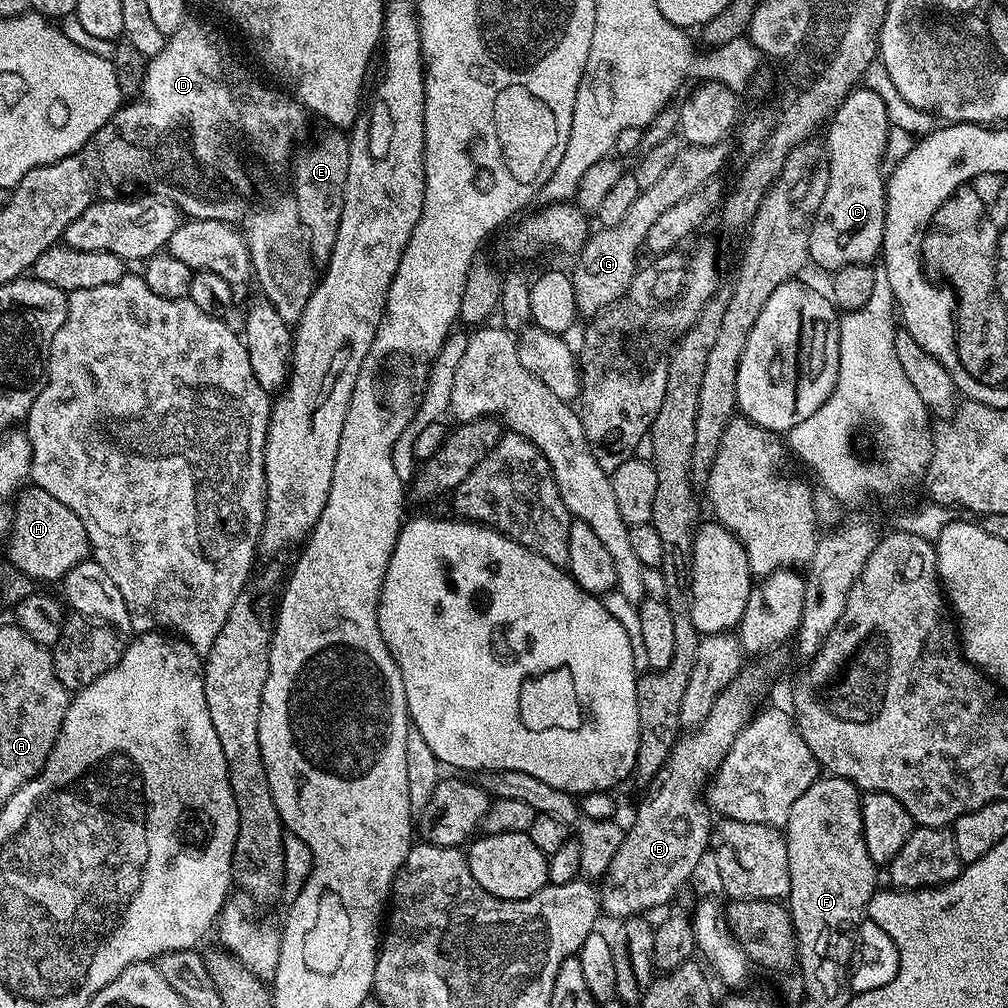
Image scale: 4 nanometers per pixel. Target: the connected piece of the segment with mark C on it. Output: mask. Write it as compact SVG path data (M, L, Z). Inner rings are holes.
M865 86L855 87L838 106L832 119L826 125L826 167L828 185L826 198L818 206L814 226L810 230L810 250L808 255L813 265L828 268L829 273L837 272L842 266L872 264L881 255L884 246L884 198L886 195L886 168L884 172L884 151L888 148L890 125L886 104L878 94Z

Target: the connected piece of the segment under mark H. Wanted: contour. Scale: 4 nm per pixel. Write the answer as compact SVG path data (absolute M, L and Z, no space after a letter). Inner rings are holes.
M28 486L17 496L15 506L12 530L6 541L8 560L15 571L31 577L34 582L60 582L67 572L74 570L74 566L89 559L88 535L86 526L82 526L82 518L78 518L70 506L58 502L54 494L46 494L46 490Z

